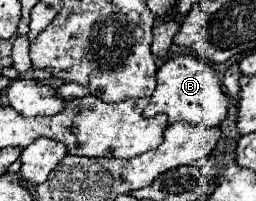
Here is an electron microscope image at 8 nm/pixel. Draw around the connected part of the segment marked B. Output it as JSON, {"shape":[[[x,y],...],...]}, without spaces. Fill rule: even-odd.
{"shape":[[[180,54],[166,60],[156,72],[156,90],[150,96],[150,104],[142,112],[146,118],[156,114],[166,114],[168,124],[186,122],[192,126],[216,128],[226,120],[228,114],[228,98],[222,92],[220,78],[216,72],[198,60],[194,54]]]}

